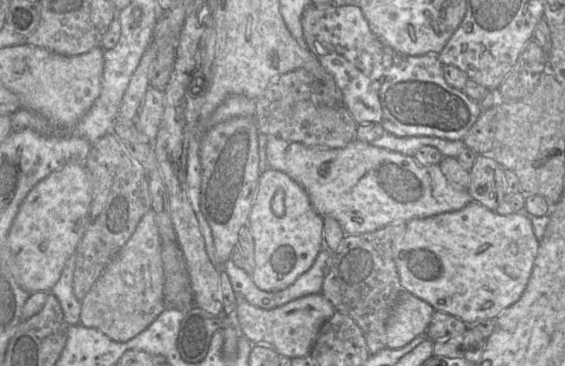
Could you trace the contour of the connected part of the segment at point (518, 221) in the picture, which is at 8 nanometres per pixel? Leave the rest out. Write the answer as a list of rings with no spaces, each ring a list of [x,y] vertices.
[[[474,200],[457,211],[407,221],[406,232],[394,249],[394,260],[404,290],[428,302],[435,311],[472,324],[479,319],[495,319],[520,299],[538,250],[539,240],[531,220],[524,213],[500,215]]]

